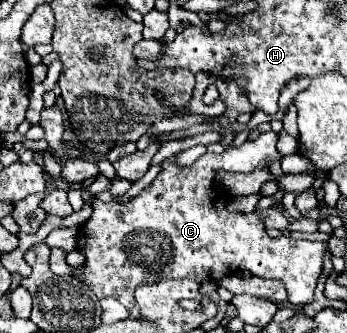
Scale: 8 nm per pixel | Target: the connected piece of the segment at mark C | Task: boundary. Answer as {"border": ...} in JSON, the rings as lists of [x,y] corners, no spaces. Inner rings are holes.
{"border":[[[267,131],[267,133],[261,133],[261,137],[257,137],[255,141],[245,141],[241,147],[237,149],[227,149],[223,155],[201,155],[191,167],[175,167],[171,161],[163,161],[163,169],[159,171],[159,175],[153,179],[153,183],[149,187],[145,187],[131,203],[103,203],[99,199],[93,201],[93,215],[89,217],[89,221],[85,221],[85,225],[79,229],[79,239],[77,239],[77,251],[85,257],[85,263],[83,267],[75,267],[73,269],[73,275],[77,279],[81,279],[87,287],[91,287],[91,291],[103,299],[103,297],[113,297],[117,301],[121,301],[129,311],[131,311],[131,317],[139,317],[139,308],[134,298],[134,291],[143,285],[143,283],[155,283],[157,279],[179,279],[179,277],[187,277],[187,279],[199,279],[199,281],[205,281],[205,279],[221,279],[225,275],[233,275],[241,269],[249,269],[253,275],[257,277],[269,277],[269,279],[281,279],[285,285],[287,285],[287,294],[288,301],[293,303],[293,305],[305,305],[305,303],[311,303],[313,301],[313,293],[315,293],[315,287],[317,287],[317,279],[323,271],[323,259],[325,255],[329,253],[329,247],[327,247],[327,241],[299,241],[299,239],[293,239],[293,237],[277,237],[277,239],[271,239],[267,233],[265,233],[265,221],[261,219],[259,213],[229,213],[227,211],[227,203],[229,201],[229,195],[222,189],[222,195],[215,184],[215,171],[217,169],[227,169],[229,172],[238,172],[238,173],[251,173],[258,166],[261,165],[270,165],[273,161],[278,158],[283,158],[283,155],[277,150],[277,133],[273,131]],[[219,237],[221,241],[225,243],[227,251],[219,251]]]}

